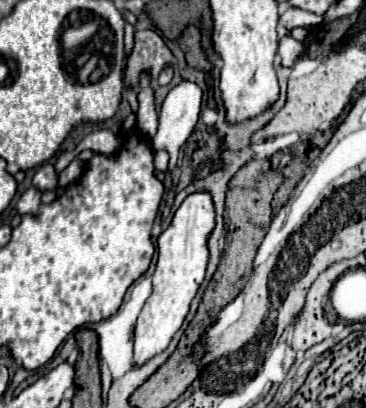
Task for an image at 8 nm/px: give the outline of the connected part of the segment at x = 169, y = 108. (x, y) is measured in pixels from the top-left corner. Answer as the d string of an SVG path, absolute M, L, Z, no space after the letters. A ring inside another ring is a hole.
M182 81L176 85L162 103L158 133L152 139L152 147L166 149L170 153L168 172L177 164L178 149L186 143L190 133L194 131L200 115L202 91L196 83Z

